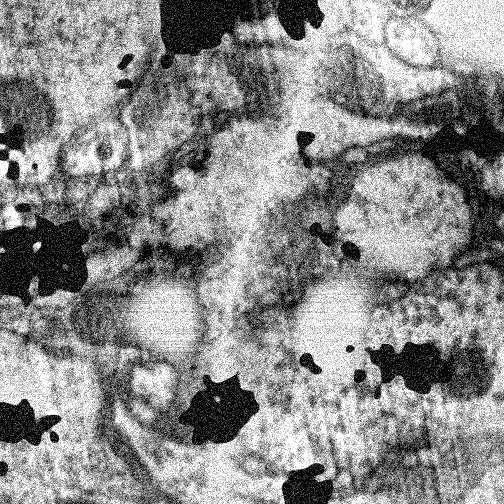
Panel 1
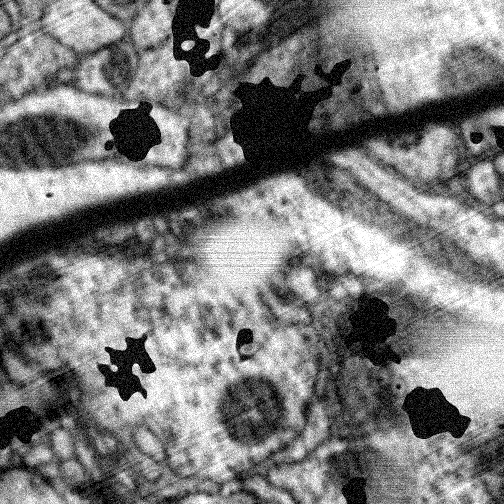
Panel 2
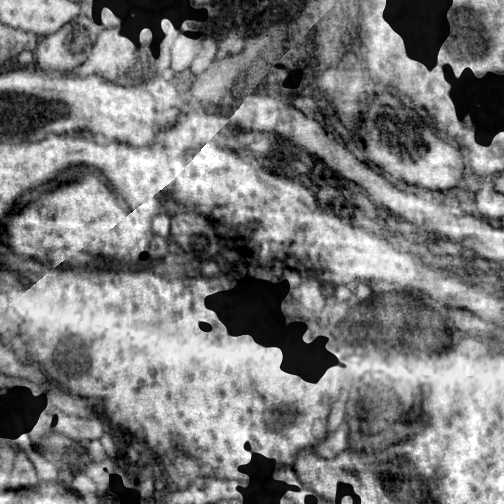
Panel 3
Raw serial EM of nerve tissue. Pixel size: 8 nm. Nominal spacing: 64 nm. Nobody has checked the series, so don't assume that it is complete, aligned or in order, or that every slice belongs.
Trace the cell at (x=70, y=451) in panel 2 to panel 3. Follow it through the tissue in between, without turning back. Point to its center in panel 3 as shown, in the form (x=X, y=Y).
(x=98, y=454)

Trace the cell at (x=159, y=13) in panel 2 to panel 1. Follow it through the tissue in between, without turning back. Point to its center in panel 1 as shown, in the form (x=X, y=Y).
(x=369, y=16)

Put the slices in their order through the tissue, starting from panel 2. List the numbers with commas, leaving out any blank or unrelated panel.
2, 3, 1

